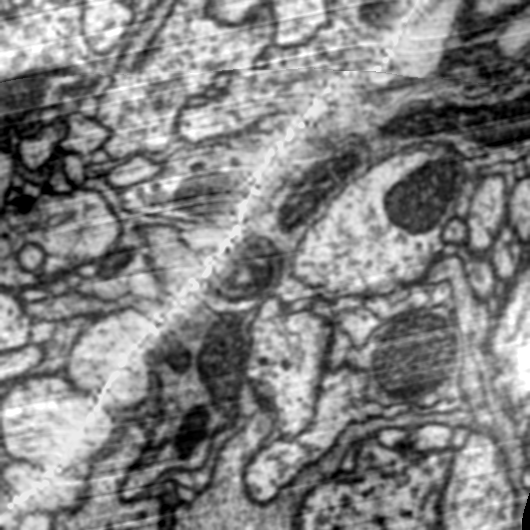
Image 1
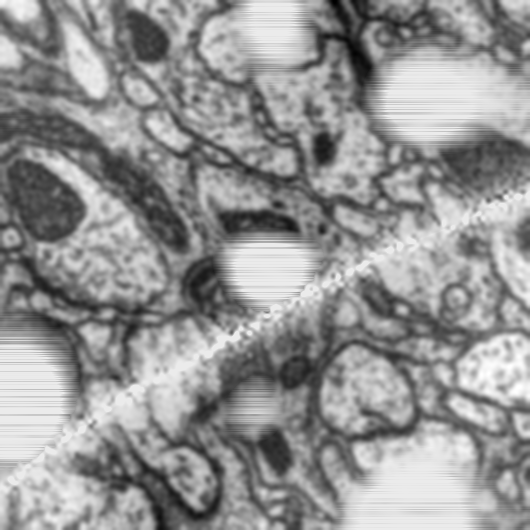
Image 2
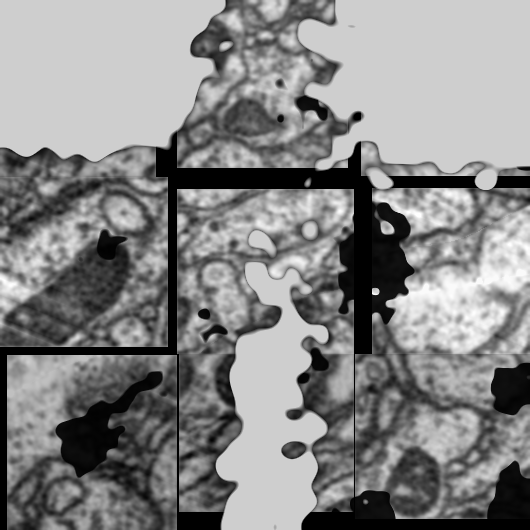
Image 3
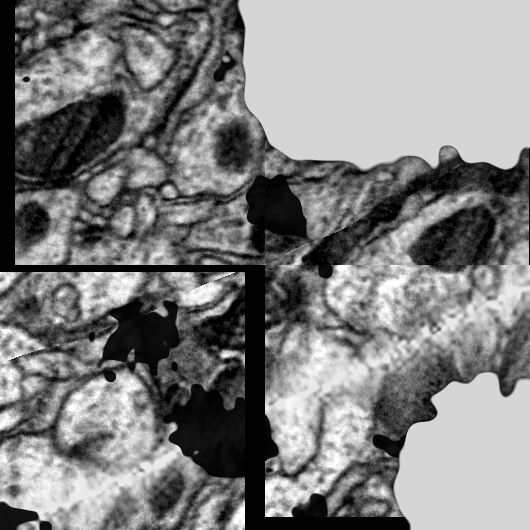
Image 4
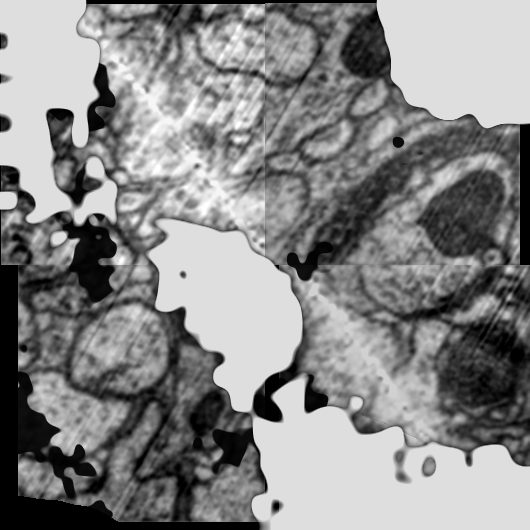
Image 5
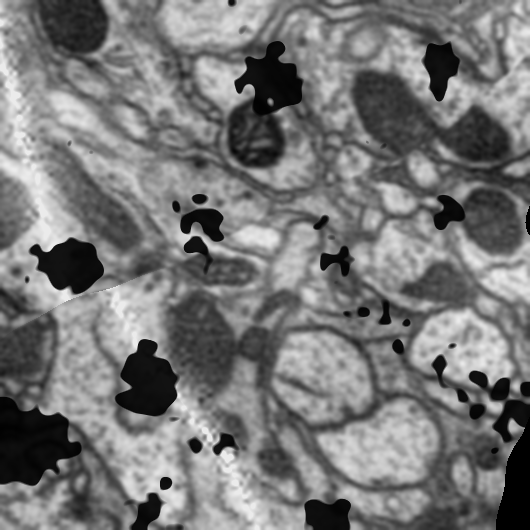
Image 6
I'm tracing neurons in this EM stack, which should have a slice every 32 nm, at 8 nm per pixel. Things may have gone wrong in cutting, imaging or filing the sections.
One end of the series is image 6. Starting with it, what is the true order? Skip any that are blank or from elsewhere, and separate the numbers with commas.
6, 3, 5, 4, 2, 1

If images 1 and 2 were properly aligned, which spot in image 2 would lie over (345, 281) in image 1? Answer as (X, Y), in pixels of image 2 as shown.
(114, 293)

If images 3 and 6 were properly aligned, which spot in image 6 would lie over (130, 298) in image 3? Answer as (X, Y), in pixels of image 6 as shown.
(351, 126)

